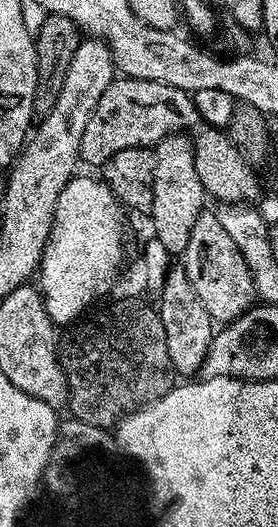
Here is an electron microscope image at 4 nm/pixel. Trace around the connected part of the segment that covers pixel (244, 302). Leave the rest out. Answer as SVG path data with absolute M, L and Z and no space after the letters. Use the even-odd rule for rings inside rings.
M206 210L199 214L199 218L195 218L195 226L191 226L191 239L187 241L183 260L187 278L212 321L221 326L230 324L253 307L257 291L253 285L251 270L239 246L235 246L231 239L231 234L223 230L223 222L219 222L216 211Z

